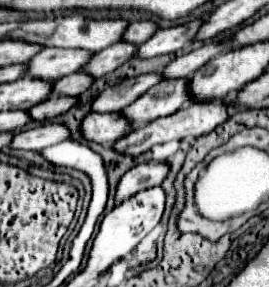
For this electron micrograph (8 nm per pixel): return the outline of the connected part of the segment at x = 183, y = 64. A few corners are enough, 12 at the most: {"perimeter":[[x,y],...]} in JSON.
{"perimeter":[[210,41],[164,67],[162,79],[190,79],[206,61],[222,53]]}

